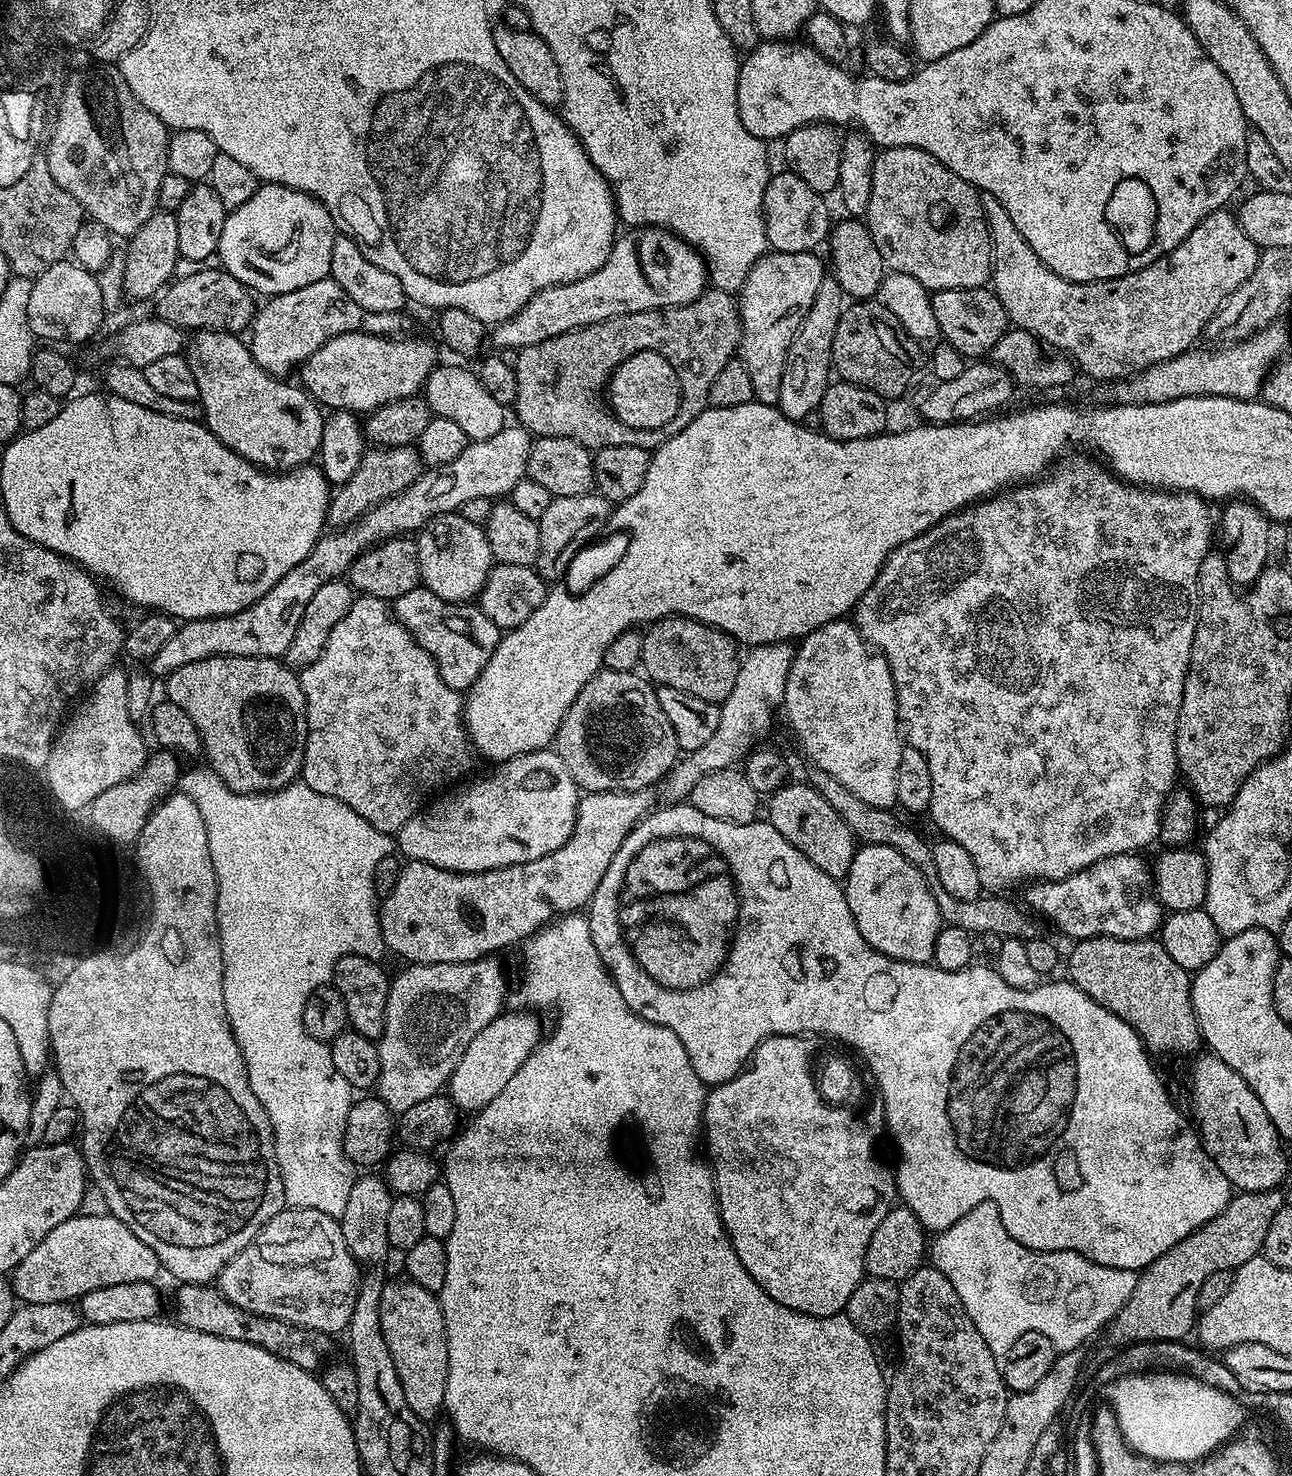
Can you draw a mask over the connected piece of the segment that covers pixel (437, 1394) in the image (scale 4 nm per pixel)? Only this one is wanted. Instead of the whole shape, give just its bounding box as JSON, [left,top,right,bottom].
[380,1278,448,1421]

